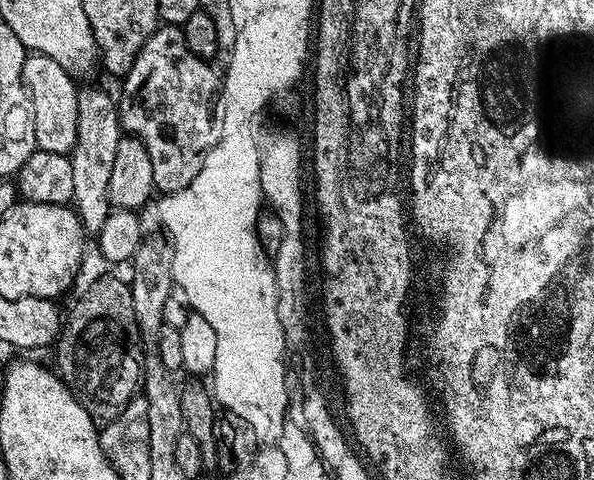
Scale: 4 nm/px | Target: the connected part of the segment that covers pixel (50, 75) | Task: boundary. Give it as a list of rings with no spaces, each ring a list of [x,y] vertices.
[[[30,54],[24,62],[22,83],[25,84],[32,102],[37,147],[43,152],[61,156],[73,152],[76,142],[76,102],[78,101],[75,77],[52,58],[41,54]]]

